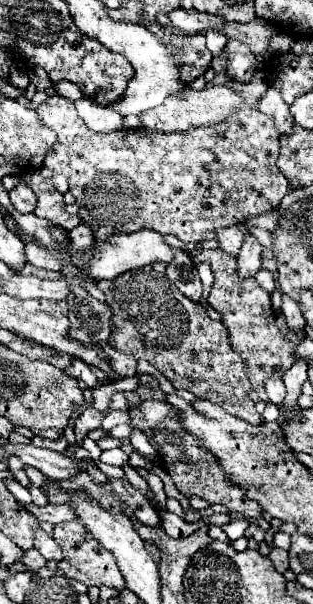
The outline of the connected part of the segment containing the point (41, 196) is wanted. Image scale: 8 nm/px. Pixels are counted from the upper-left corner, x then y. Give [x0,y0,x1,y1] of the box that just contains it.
[29,173,81,229]

